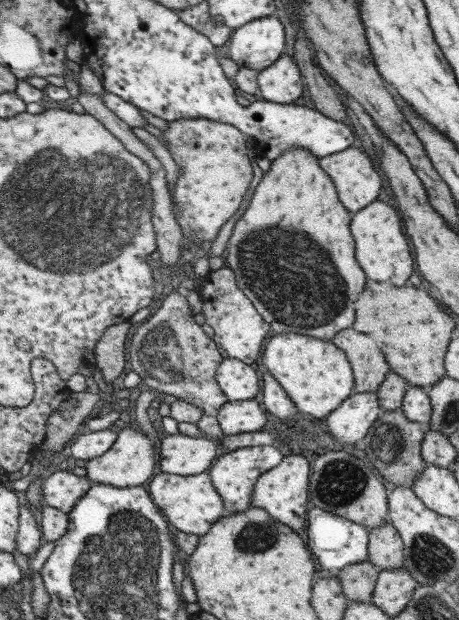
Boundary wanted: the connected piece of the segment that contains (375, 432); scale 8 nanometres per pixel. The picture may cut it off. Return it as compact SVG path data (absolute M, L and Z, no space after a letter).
M401 409L384 411L360 442L361 452L366 455L374 471L382 479L412 489L417 477L427 468L427 463L421 456L425 432L426 428L423 425L409 421Z

